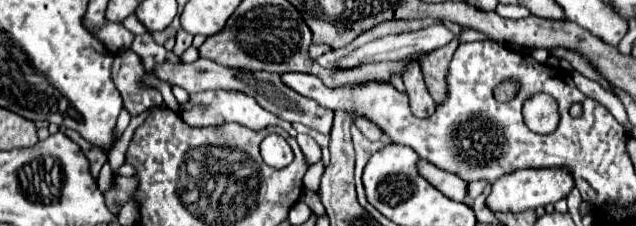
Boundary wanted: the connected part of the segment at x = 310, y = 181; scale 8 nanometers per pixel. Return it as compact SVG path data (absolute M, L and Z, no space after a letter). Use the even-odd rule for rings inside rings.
M323 161L311 165L305 173L305 189L309 191L319 191L319 179L321 179L321 173L323 173Z

